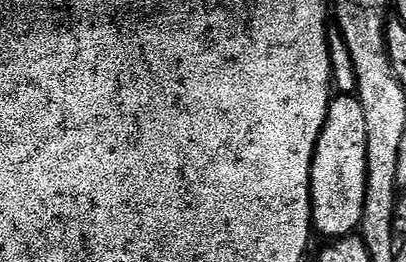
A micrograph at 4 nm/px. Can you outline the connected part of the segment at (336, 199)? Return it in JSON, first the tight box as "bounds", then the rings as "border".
{"bounds":[310,95,367,240],"border":[[[336,95],[329,104],[323,132],[316,142],[310,178],[310,217],[312,227],[336,240],[352,235],[361,224],[366,200],[367,120],[356,95]]]}

